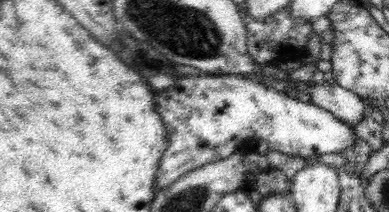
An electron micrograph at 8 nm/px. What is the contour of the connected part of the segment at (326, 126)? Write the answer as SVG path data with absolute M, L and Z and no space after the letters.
M239 74L188 75L167 88L153 91L152 103L165 131L167 146L157 163L154 194L168 189L186 173L202 165L230 157L236 150L264 141L288 157L338 153L352 142L354 128L312 102L293 99L285 91L266 86Z

